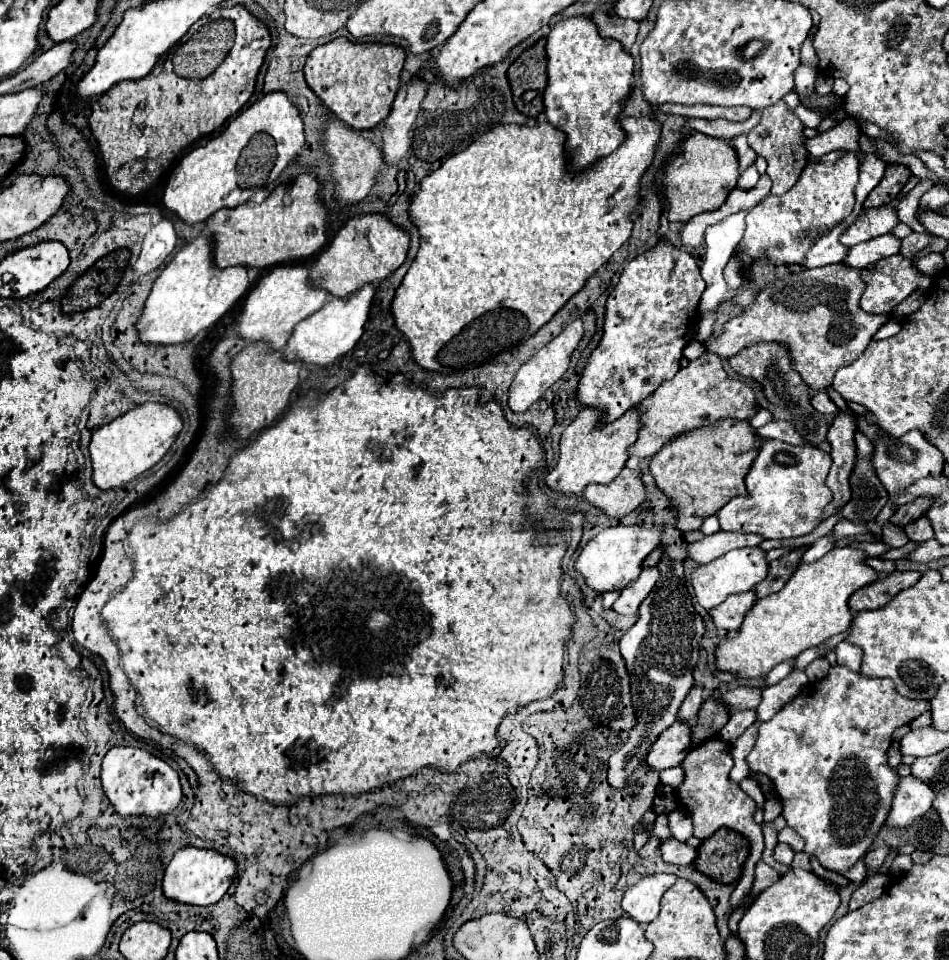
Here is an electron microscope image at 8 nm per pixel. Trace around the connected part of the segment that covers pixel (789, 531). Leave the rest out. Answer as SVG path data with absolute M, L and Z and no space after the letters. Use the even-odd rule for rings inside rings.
M763 441L759 457L747 473L745 497L731 499L719 513L723 531L759 533L765 539L789 539L811 533L823 507L831 501L825 479L831 469L831 455L811 445L789 445L783 441Z

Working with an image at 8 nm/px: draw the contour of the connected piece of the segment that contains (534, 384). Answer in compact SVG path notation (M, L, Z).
M577 319L571 325L567 325L555 339L551 339L543 349L539 349L525 365L519 367L519 371L511 383L511 389L509 389L509 407L515 413L527 411L531 403L535 403L555 381L559 381L565 375L565 371L569 369L569 363L571 363L571 355L579 347L583 335L585 335L583 321Z

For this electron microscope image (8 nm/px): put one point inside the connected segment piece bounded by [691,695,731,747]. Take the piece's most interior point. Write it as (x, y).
(712, 718)

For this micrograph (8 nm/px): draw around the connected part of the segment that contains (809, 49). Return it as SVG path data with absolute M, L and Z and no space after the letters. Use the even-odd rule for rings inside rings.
M809 35L807 39L804 41L800 50L800 60L801 63L810 65L811 67L819 71L819 58L813 47L812 40L812 36Z

